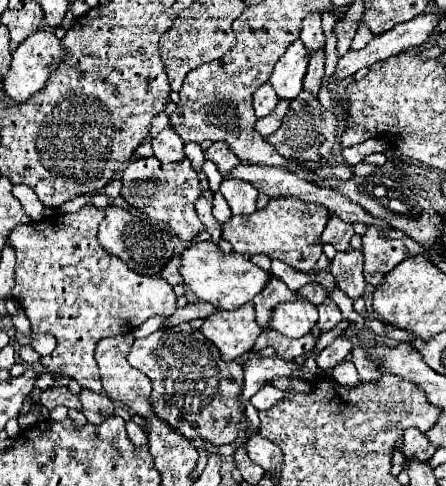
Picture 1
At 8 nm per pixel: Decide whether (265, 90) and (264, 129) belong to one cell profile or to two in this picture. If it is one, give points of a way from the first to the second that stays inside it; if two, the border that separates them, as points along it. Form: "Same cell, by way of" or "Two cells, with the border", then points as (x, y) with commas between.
Two cells, with the border (257, 119), (265, 118), (268, 114), (271, 114), (274, 111), (274, 108), (278, 105), (279, 99)

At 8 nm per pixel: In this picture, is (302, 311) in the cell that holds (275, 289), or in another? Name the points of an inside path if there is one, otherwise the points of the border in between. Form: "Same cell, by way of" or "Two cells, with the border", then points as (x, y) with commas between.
Two cells, with the border (271, 329), (271, 313), (275, 310), (275, 307), (278, 307), (279, 305), (282, 305), (286, 302), (291, 302), (292, 300), (295, 300), (297, 297)

